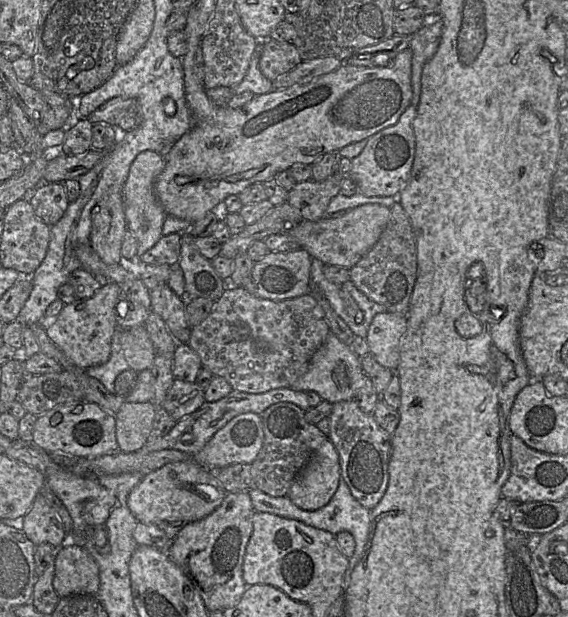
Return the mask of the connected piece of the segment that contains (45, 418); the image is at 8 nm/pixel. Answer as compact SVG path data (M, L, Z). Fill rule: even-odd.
M85 400L63 403L37 416L32 442L47 453L63 451L78 458L95 458L119 450L115 415Z

